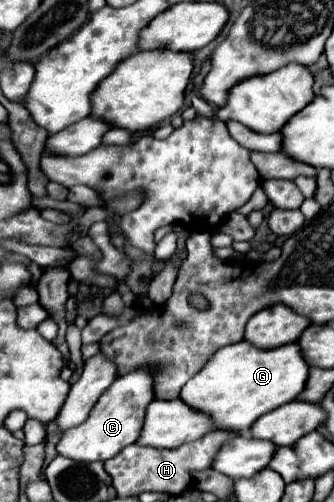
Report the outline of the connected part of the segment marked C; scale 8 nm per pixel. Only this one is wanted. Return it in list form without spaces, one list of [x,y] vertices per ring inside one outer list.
[[[135,370],[129,372],[121,378],[117,378],[113,382],[113,386],[109,386],[109,390],[105,390],[105,394],[101,394],[101,398],[97,400],[97,404],[93,406],[89,418],[75,426],[69,428],[59,444],[57,444],[57,454],[71,458],[75,462],[105,462],[109,458],[113,458],[115,454],[119,454],[125,446],[133,444],[139,438],[139,430],[141,430],[141,422],[143,422],[143,414],[147,404],[155,398],[153,396],[153,374],[149,374],[151,370]]]

